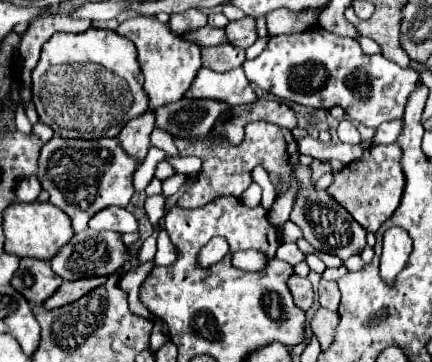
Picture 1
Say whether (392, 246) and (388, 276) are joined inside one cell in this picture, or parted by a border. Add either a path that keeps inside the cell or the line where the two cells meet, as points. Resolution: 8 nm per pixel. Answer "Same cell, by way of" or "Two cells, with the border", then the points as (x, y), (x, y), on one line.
Same cell, by way of (389, 261)

